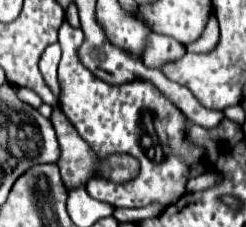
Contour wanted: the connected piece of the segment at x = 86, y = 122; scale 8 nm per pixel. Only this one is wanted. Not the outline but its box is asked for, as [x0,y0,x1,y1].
[58,20,203,207]

